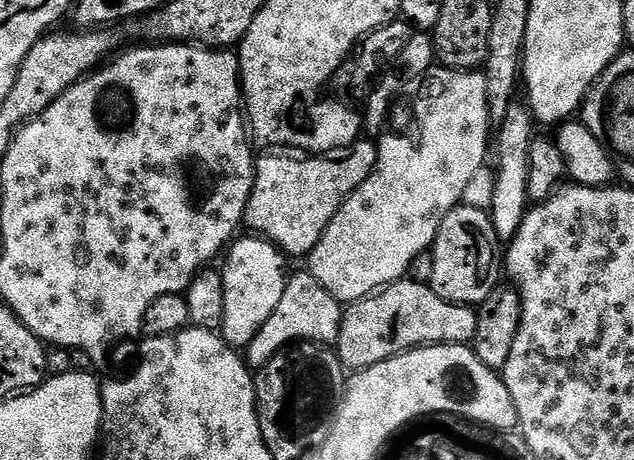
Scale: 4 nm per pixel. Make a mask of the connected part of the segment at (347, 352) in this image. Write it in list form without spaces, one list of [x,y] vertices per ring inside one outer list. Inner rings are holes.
[[[405,277],[399,283],[392,283],[376,294],[351,304],[344,311],[340,338],[336,340],[334,350],[345,368],[353,367],[351,370],[359,373],[413,347],[438,343],[468,345],[478,329],[476,313],[475,306],[446,301],[438,297],[429,284],[415,283]]]

